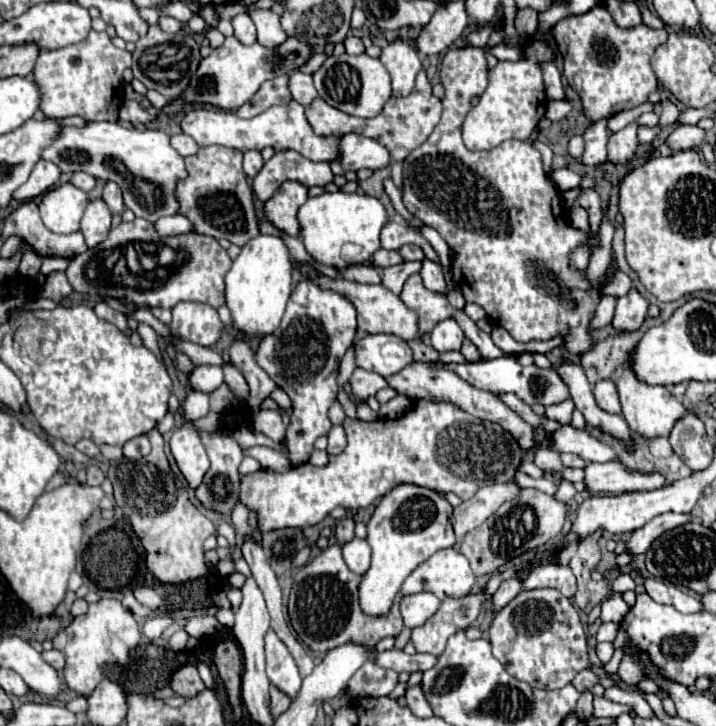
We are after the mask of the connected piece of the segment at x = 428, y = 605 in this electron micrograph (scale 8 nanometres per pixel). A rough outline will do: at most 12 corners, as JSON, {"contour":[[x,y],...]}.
{"contour":[[435,595],[401,599],[403,623],[421,627],[435,615],[441,601]]}

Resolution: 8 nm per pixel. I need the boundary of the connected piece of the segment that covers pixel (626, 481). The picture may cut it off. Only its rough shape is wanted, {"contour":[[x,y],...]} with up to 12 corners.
{"contour":[[617,461],[587,463],[585,493],[653,491],[659,473],[631,473]]}

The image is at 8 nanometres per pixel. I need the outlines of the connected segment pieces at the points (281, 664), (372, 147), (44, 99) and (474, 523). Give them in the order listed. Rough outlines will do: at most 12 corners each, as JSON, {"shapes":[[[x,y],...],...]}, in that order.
{"shapes":[[[265,637],[271,685],[295,699],[303,677],[285,643]],[[349,133],[339,141],[345,171],[377,171],[389,151],[375,139]],[[107,33],[43,51],[33,69],[53,119],[119,121],[131,53]],[[513,481],[481,487],[455,507],[455,535],[479,527],[505,501],[517,499]]]}

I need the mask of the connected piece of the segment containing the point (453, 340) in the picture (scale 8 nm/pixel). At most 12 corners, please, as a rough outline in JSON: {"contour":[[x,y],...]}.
{"contour":[[451,317],[429,335],[439,353],[459,351],[463,329]]}

